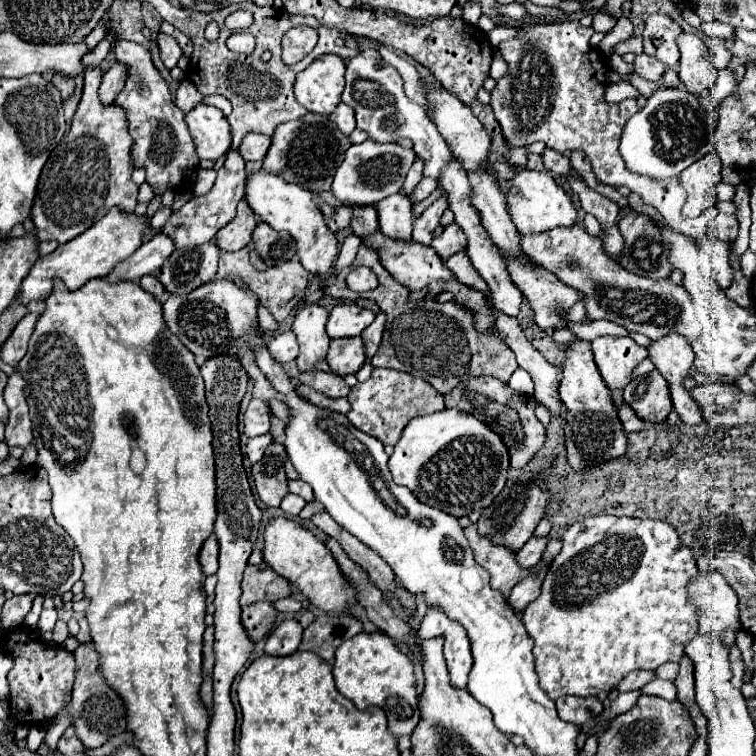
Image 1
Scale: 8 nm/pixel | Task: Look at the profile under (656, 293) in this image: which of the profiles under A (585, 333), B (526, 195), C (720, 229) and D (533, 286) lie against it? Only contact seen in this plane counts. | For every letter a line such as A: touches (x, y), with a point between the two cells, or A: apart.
A: touches (613, 322)
B: touches (548, 231)
C: apart
D: touches (561, 281)

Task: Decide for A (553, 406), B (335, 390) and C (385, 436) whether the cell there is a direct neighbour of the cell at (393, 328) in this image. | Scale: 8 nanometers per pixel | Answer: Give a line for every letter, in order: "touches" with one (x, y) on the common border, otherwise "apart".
A: touches (512, 351)
B: apart
C: touches (412, 375)

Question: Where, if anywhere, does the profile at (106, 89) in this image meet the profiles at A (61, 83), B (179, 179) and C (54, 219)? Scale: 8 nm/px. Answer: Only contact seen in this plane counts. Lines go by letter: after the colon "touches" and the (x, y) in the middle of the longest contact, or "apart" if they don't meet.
A: apart
B: touches (125, 79)
C: touches (99, 93)

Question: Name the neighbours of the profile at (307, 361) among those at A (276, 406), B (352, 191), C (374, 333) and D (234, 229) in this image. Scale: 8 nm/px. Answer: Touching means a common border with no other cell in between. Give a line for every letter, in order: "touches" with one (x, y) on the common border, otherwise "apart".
A: apart
B: apart
C: apart
D: apart

